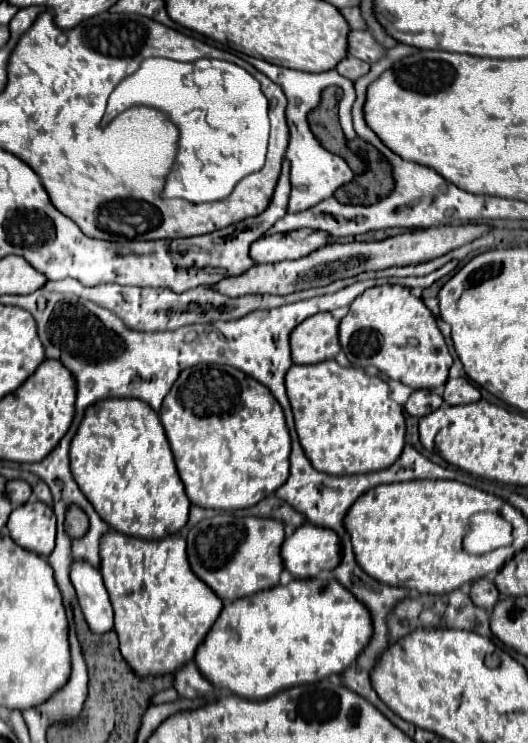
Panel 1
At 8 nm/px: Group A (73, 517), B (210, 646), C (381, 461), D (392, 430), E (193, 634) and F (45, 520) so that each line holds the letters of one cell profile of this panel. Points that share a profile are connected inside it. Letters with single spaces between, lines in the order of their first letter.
A
B
C D
E
F

